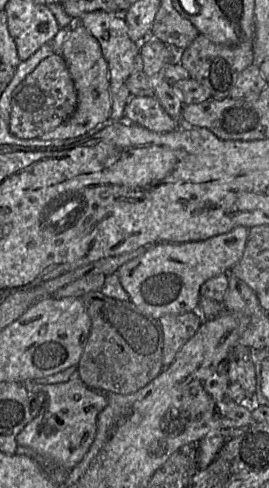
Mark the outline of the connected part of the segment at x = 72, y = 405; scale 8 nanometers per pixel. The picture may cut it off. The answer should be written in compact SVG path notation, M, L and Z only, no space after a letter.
M79 377L71 378L64 383L51 385L25 385L29 392L31 407L33 400L36 400L36 395L42 394L42 392L47 395L47 402L42 402L40 411L17 435L16 441L18 445L29 447L56 466L66 471L71 471L84 458L96 438L98 415L108 404L106 394L88 388Z

